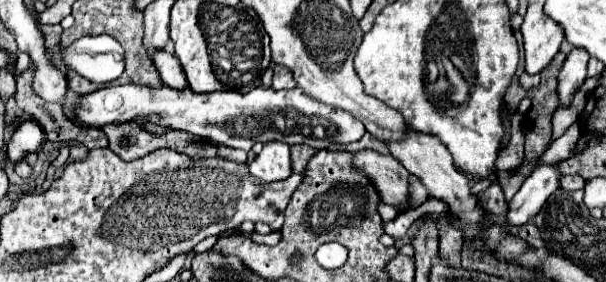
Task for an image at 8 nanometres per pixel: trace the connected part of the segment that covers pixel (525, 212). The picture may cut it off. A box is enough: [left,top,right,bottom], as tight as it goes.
[505,165,559,227]

